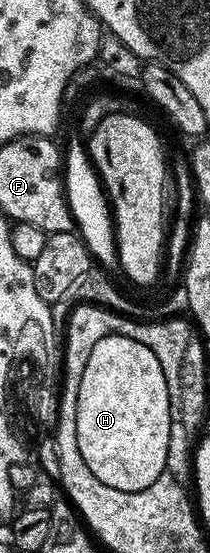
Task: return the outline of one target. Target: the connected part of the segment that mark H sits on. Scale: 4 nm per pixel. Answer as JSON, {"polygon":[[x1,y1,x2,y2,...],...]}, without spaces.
{"polygon":[[109,335,96,341,96,345,92,345,92,353,88,353,86,358,84,377,80,377,76,425,80,457,84,457,88,469,92,469,104,485,112,485,112,489,148,489,148,485,166,471,167,426,166,382,164,369,158,367,156,353,132,337]]}

